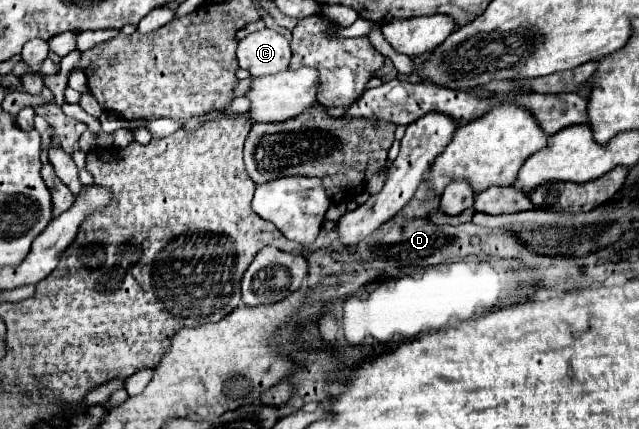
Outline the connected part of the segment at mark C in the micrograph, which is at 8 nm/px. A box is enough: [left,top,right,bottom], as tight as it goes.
[237,28,291,76]

